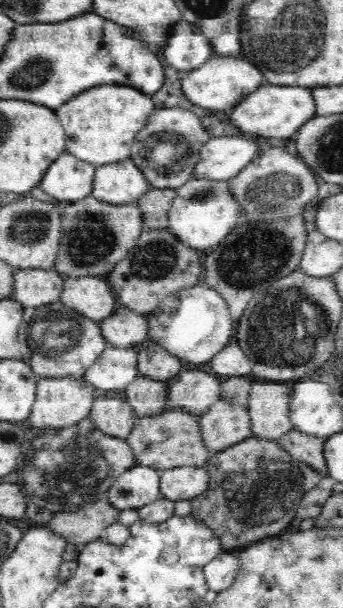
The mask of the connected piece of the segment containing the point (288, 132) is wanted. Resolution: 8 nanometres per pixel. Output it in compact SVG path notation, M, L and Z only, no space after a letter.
M267 83L255 90L233 108L231 113L233 125L243 129L245 133L263 135L263 137L291 137L306 121L316 115L315 101L311 101L313 99L311 89Z

